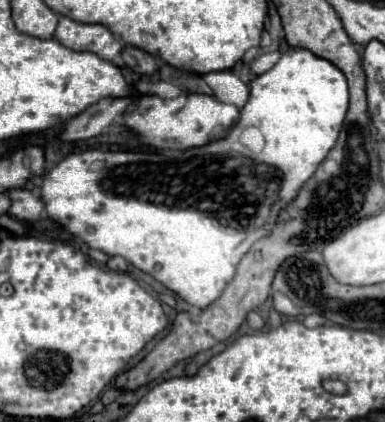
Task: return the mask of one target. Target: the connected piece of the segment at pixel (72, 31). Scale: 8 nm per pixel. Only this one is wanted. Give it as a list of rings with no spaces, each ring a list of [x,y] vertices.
[[[60,17],[54,37],[74,51],[92,51],[106,61],[112,61],[122,51],[122,41],[100,23],[80,23]]]

